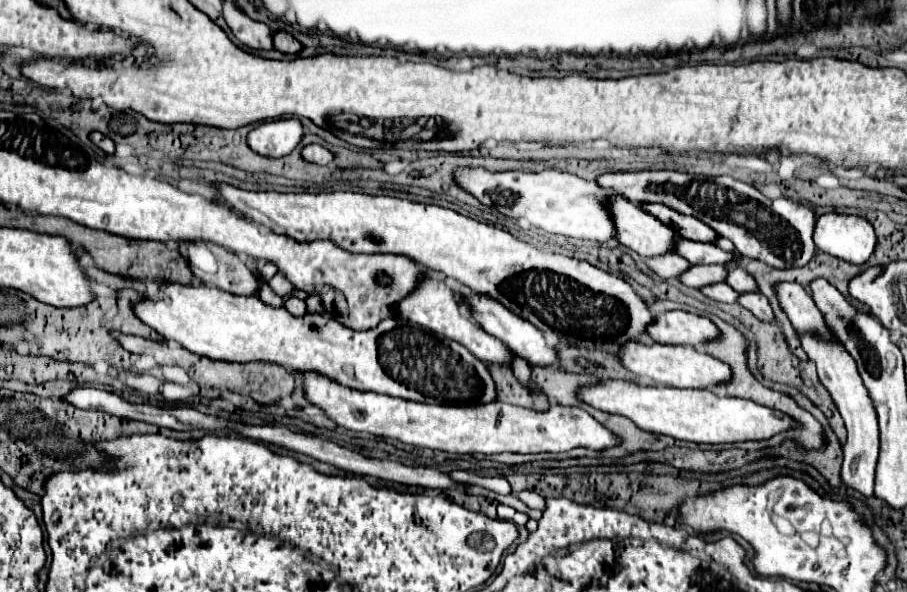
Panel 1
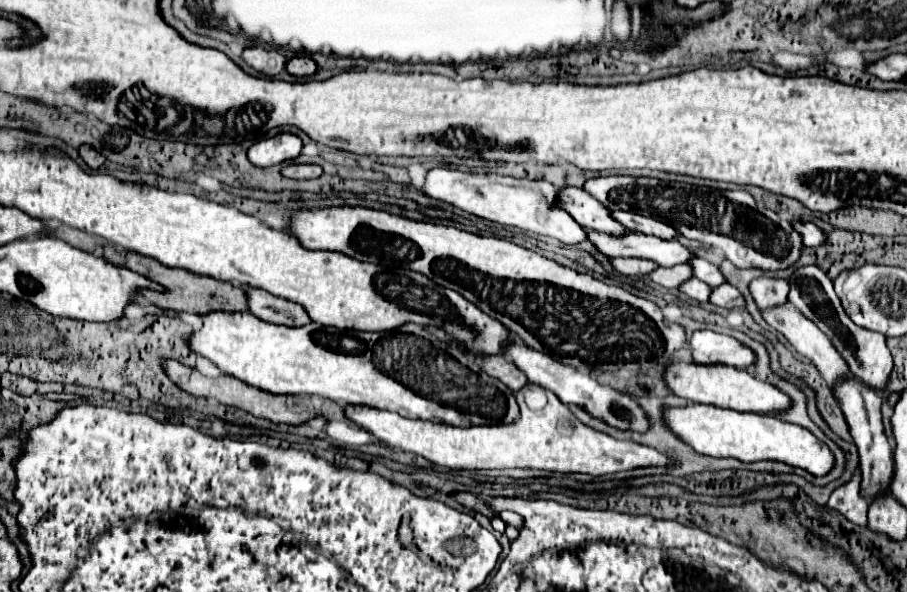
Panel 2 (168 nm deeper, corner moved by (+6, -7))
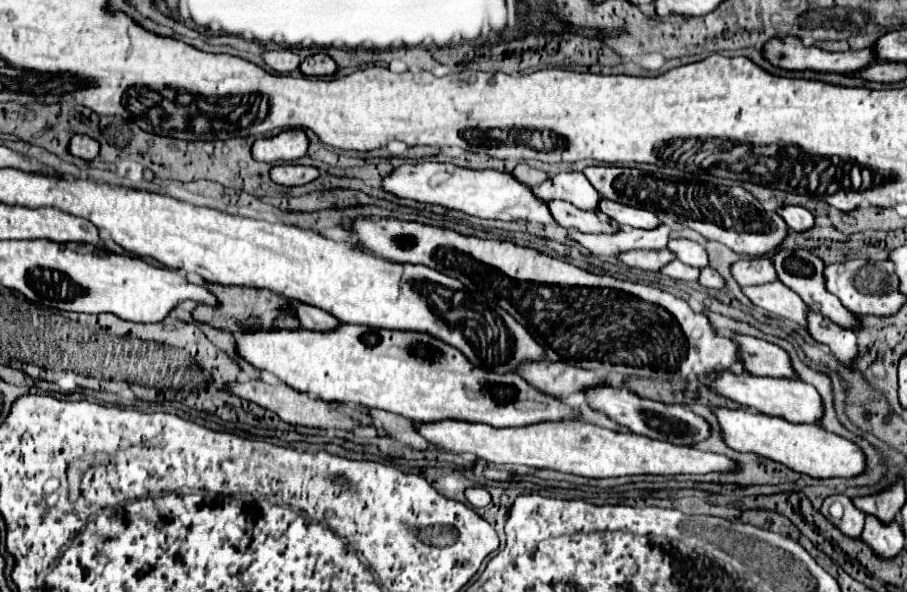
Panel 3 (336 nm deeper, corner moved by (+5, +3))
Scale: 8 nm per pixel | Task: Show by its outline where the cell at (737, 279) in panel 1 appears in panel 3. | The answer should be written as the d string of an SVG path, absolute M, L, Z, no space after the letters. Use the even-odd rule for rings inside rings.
M671 239L667 247L669 247L671 253L675 253L675 257L679 261L683 261L687 265L693 265L697 269L709 265L705 249L699 243L695 243L695 241L689 241L689 239Z

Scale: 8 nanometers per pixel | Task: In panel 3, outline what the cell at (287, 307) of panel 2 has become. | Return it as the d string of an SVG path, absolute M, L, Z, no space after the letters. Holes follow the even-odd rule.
M299 305L299 307L293 307L293 311L299 317L301 325L309 331L333 331L341 325L339 319L335 319L333 315L329 315L323 309L317 309L317 307Z

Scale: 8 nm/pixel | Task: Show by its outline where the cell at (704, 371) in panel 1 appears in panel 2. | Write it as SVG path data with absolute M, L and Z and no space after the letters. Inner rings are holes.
M672 363L664 369L664 383L668 389L692 403L706 403L706 405L718 405L726 409L736 409L736 411L754 411L762 415L770 415L780 409L790 407L790 399L772 387L770 383L764 383L750 375L744 369L734 369L730 365L716 365L716 363Z

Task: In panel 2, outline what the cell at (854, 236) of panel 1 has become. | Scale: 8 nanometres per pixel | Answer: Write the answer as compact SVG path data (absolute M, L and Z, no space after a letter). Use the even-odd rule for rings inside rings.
M794 221L794 227L798 229L798 233L802 235L802 243L806 247L818 247L818 245L824 245L826 241L826 233L814 225L812 221Z

